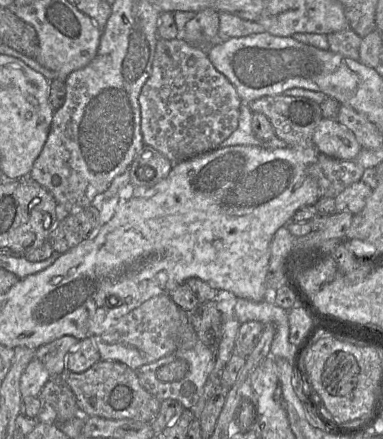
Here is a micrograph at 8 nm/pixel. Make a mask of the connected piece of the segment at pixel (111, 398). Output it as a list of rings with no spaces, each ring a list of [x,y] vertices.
[[[100,360],[82,373],[66,372],[65,380],[75,395],[76,404],[81,415],[113,420],[129,419],[149,423],[158,415],[161,401],[144,389],[136,371],[121,362]]]

